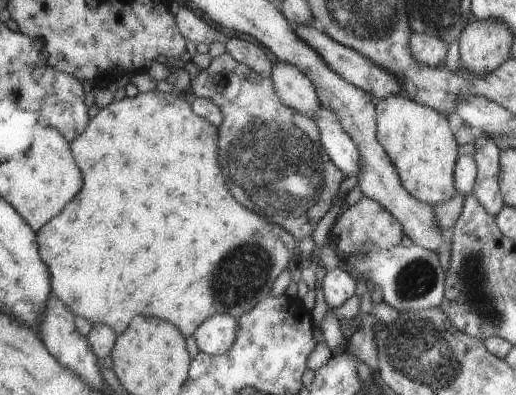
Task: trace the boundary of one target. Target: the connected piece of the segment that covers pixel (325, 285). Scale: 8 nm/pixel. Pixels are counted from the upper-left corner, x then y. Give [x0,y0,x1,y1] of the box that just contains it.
[319,268,355,309]

